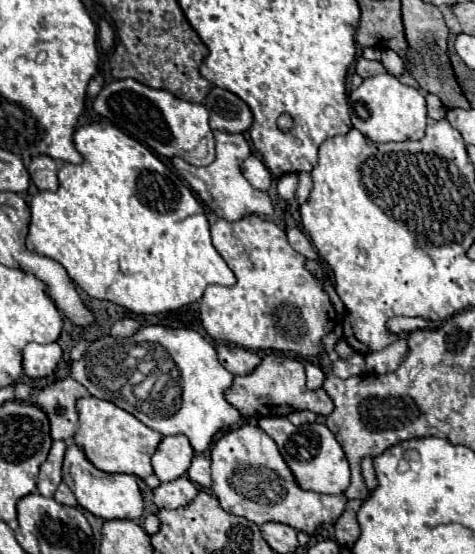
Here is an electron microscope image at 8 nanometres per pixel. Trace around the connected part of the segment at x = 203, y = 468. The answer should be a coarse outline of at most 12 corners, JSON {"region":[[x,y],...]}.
{"region":[[195,453],[187,471],[193,483],[211,487],[209,459]]}

